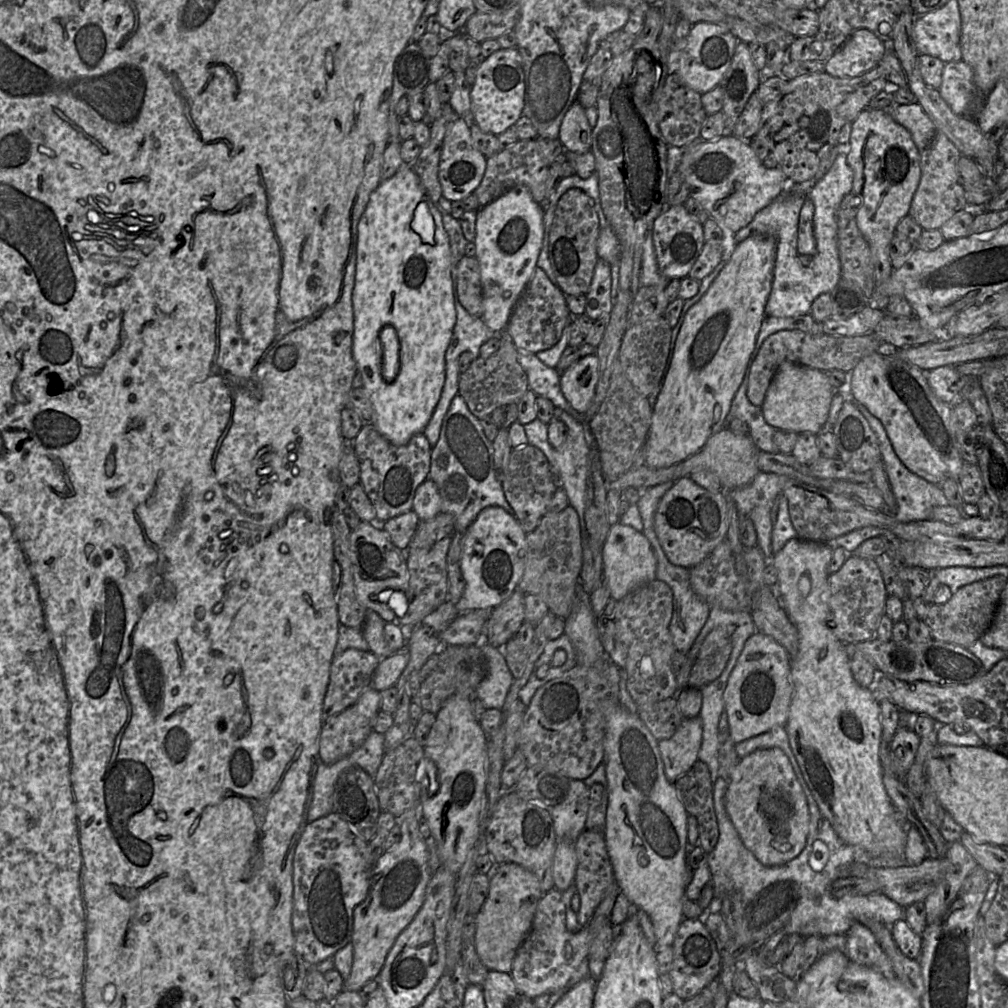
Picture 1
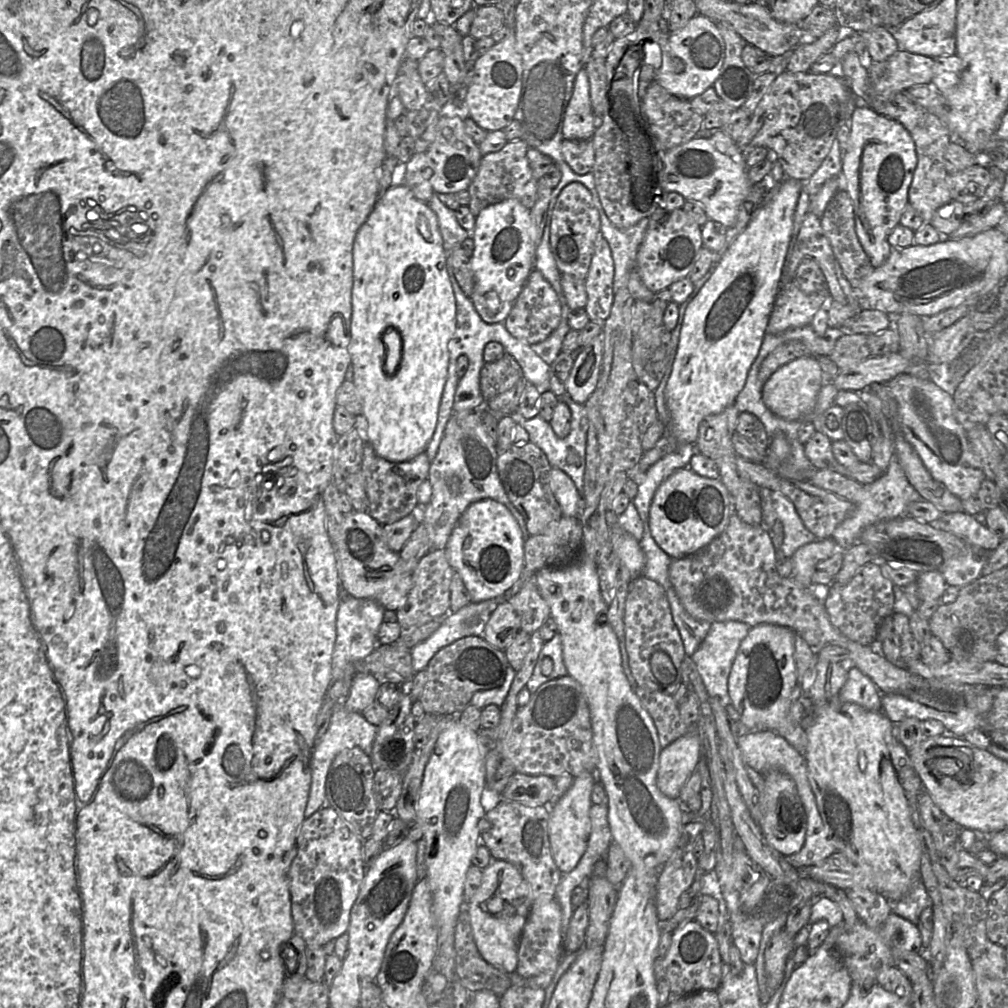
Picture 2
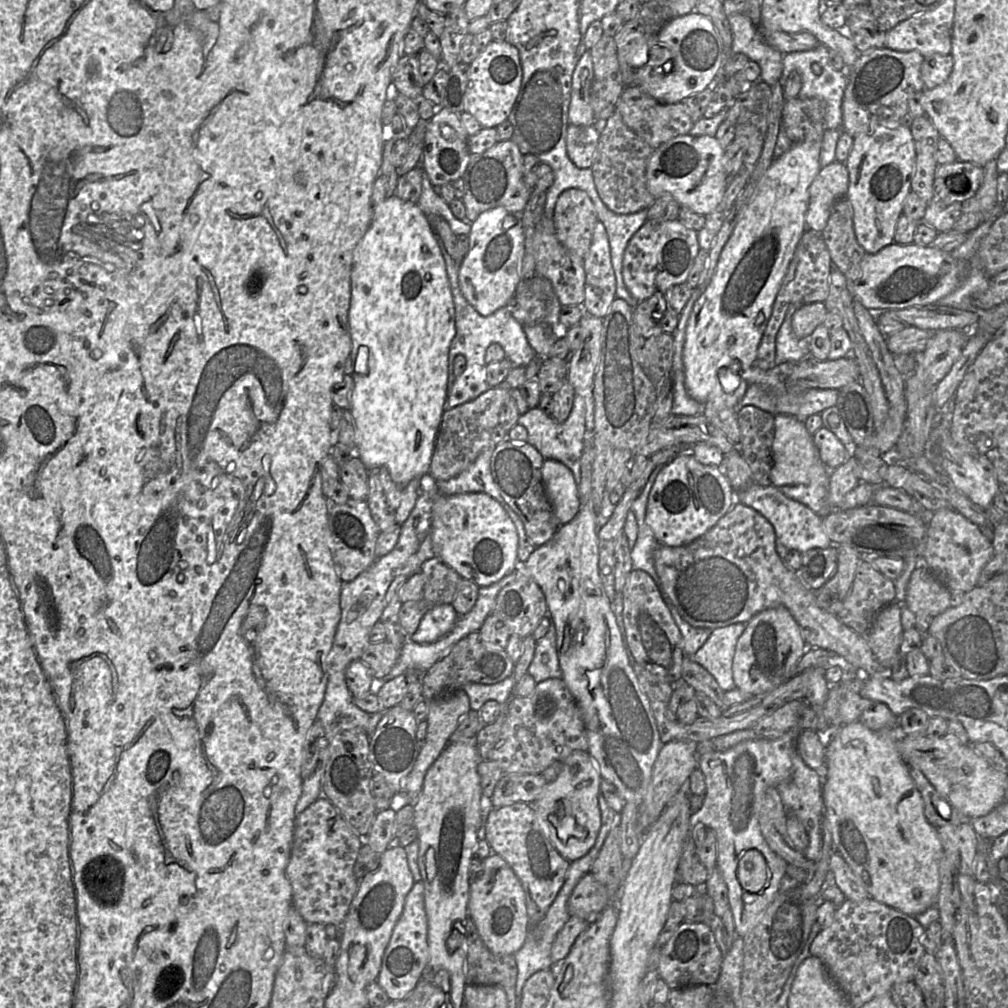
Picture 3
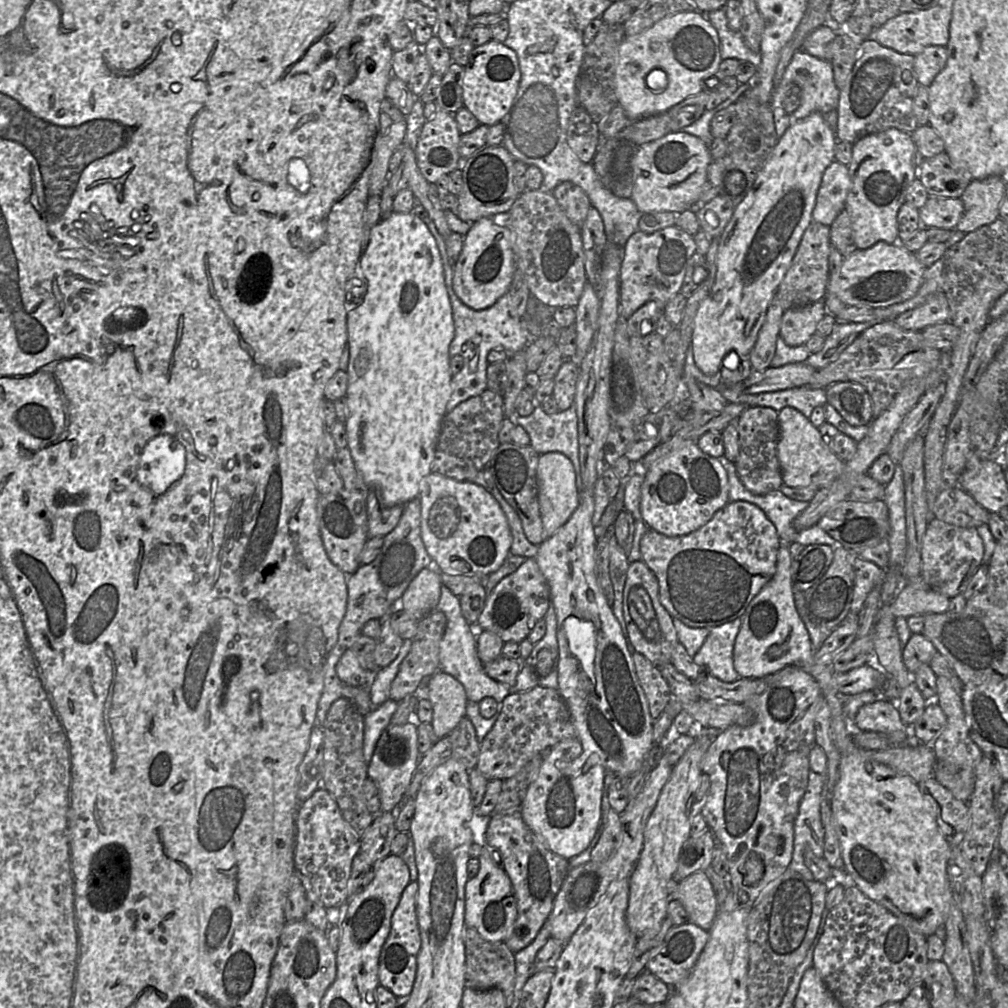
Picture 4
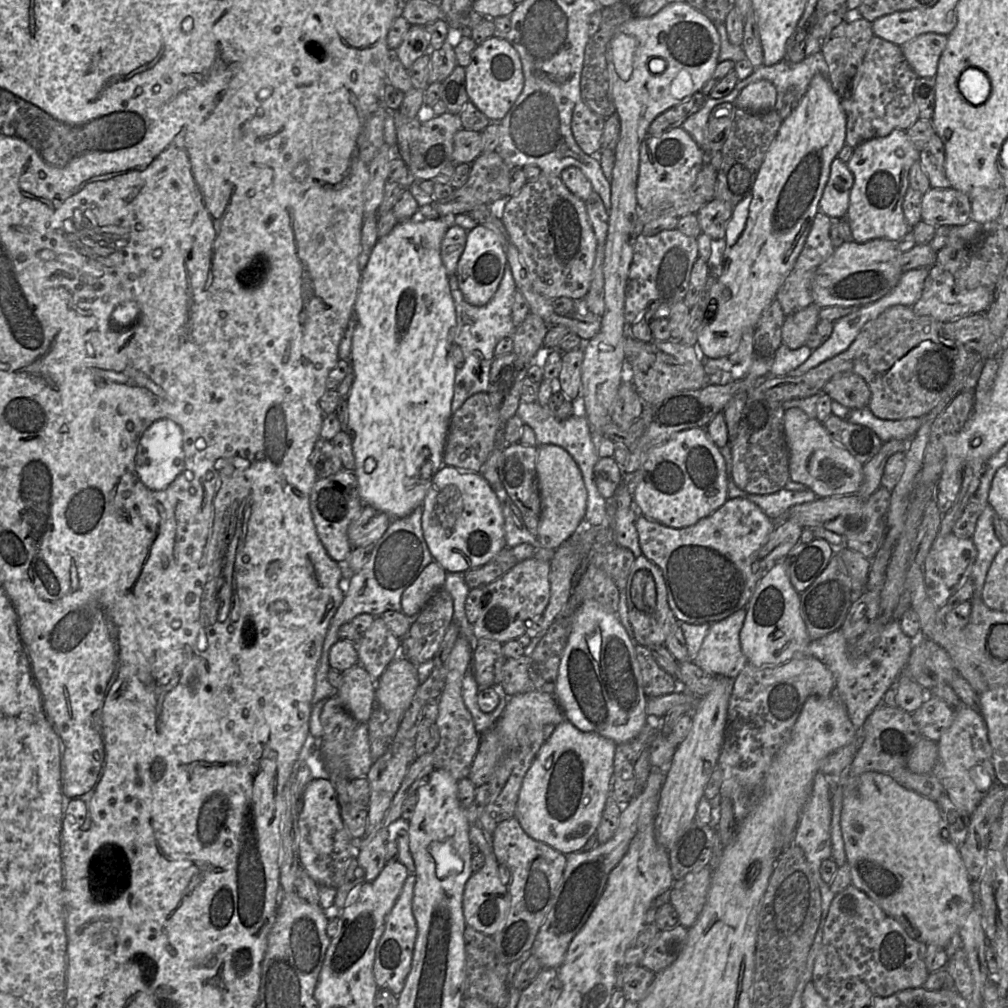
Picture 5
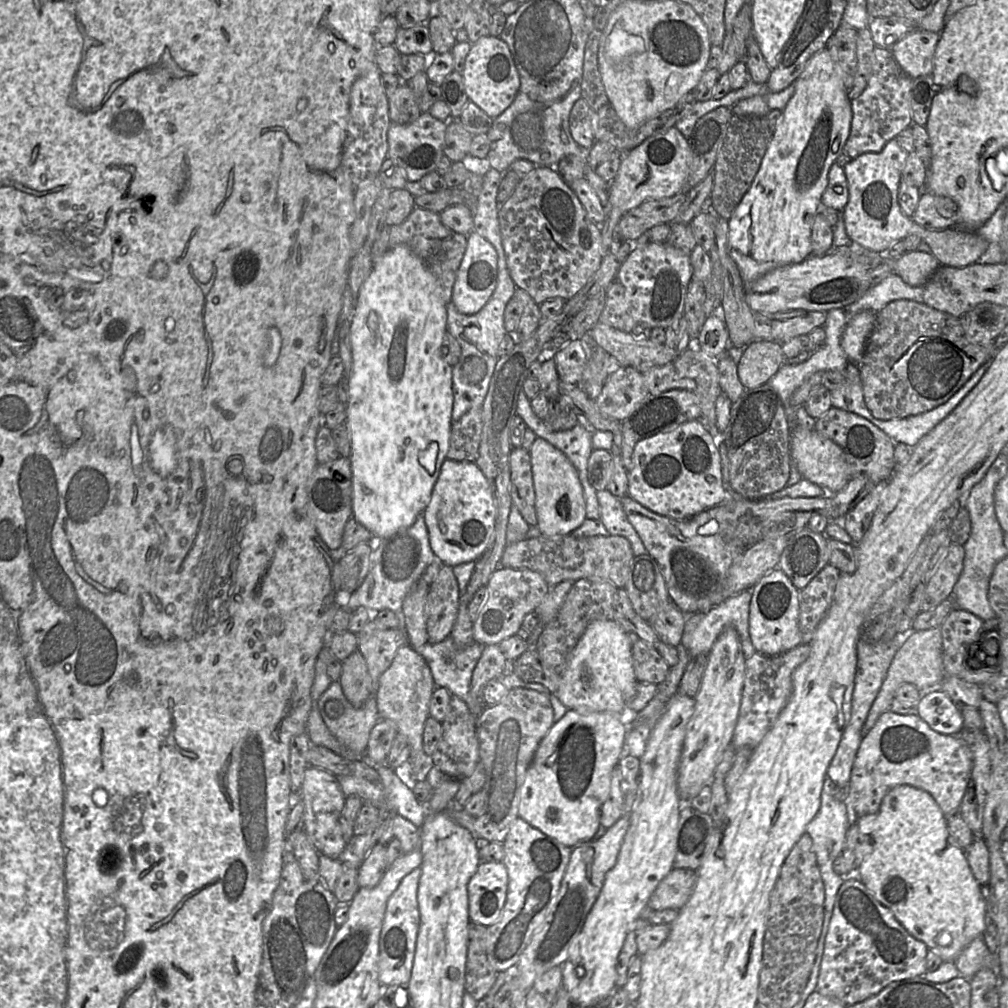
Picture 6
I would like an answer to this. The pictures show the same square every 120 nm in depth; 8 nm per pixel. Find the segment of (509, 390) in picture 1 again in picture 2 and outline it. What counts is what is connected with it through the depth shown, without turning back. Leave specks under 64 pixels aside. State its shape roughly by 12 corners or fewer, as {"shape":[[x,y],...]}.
{"shape":[[507,352],[480,371],[484,400],[508,391],[522,377]]}

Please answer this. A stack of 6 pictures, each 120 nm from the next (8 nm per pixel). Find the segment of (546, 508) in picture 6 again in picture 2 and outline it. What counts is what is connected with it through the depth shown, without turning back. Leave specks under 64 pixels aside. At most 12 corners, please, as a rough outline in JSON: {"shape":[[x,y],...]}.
{"shape":[[559,468],[550,469],[550,487],[564,516],[578,517],[582,496]]}

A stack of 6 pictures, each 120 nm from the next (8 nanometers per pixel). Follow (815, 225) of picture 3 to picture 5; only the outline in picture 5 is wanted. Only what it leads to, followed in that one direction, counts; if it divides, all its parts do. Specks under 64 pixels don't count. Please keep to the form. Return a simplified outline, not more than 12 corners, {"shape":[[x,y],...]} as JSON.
{"shape":[[833,159],[819,211],[845,218],[853,180],[847,163]]}

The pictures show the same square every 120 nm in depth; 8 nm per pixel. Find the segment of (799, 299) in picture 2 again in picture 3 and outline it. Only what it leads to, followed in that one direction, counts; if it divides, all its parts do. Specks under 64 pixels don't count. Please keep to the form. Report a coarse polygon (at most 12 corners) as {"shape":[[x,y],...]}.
{"shape":[[790,305],[776,336],[776,365],[810,356],[809,337],[798,338]]}

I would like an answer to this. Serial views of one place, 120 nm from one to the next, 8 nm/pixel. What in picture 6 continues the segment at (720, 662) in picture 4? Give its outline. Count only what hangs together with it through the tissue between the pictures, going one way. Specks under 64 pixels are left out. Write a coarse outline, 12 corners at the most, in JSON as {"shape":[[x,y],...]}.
{"shape":[[751,589],[703,612],[692,633],[690,660],[708,655],[719,635],[737,631],[745,659],[749,634]]}

